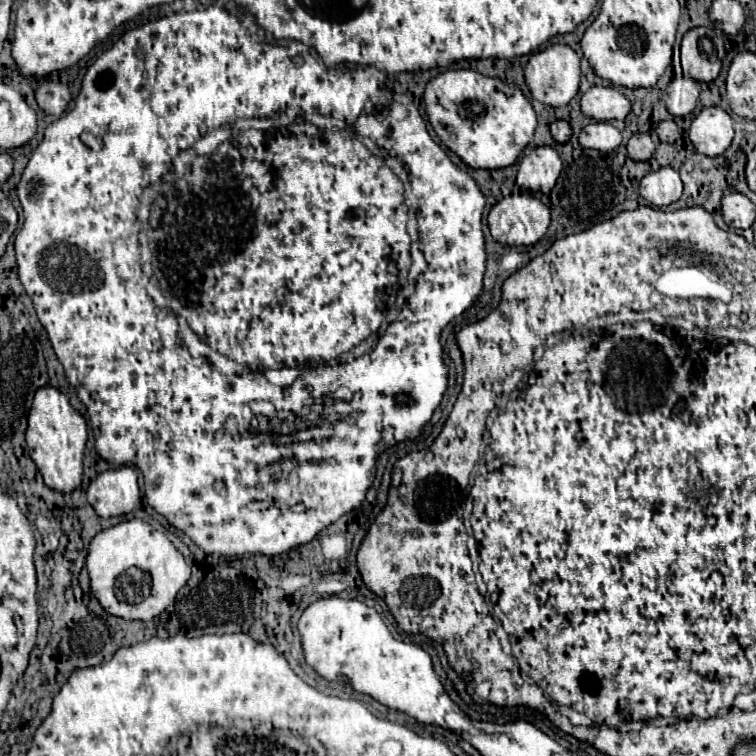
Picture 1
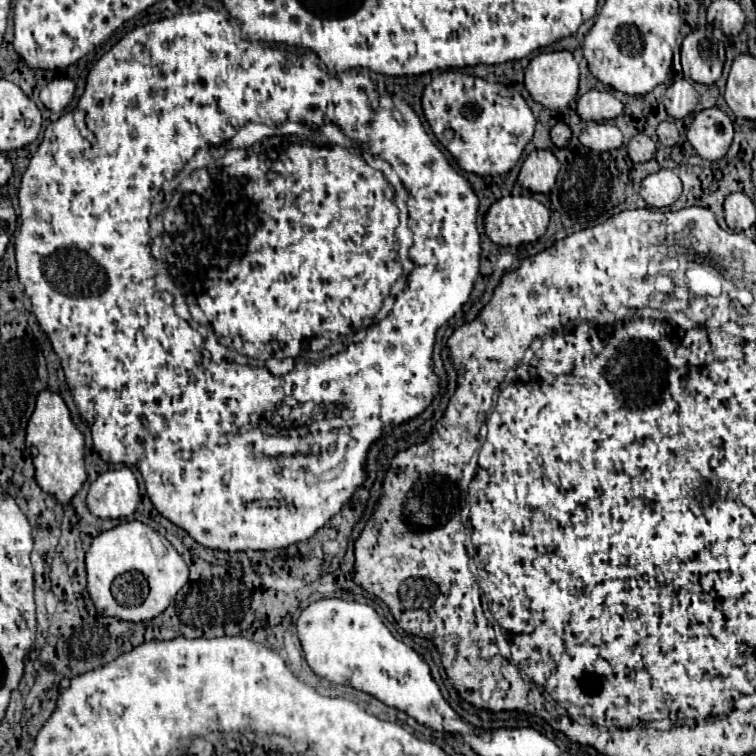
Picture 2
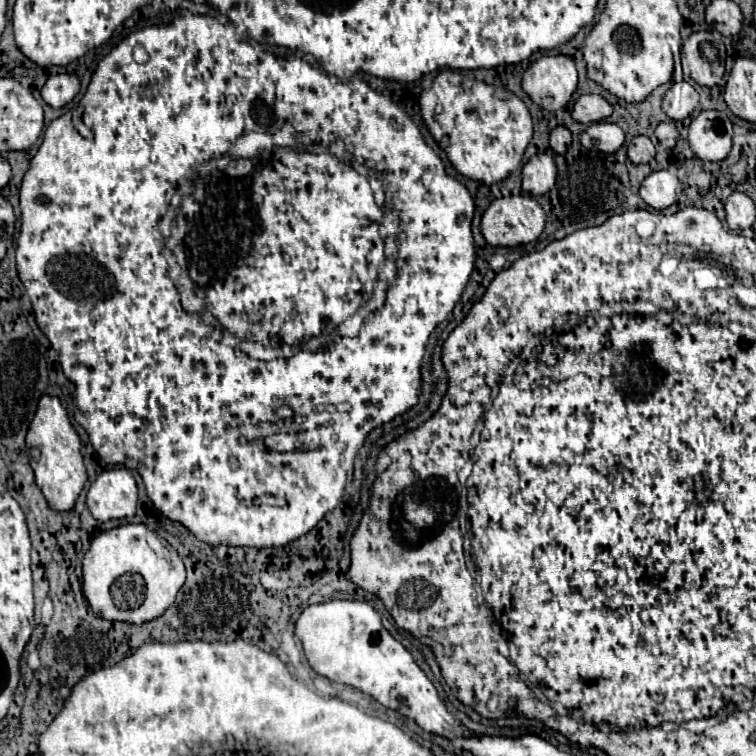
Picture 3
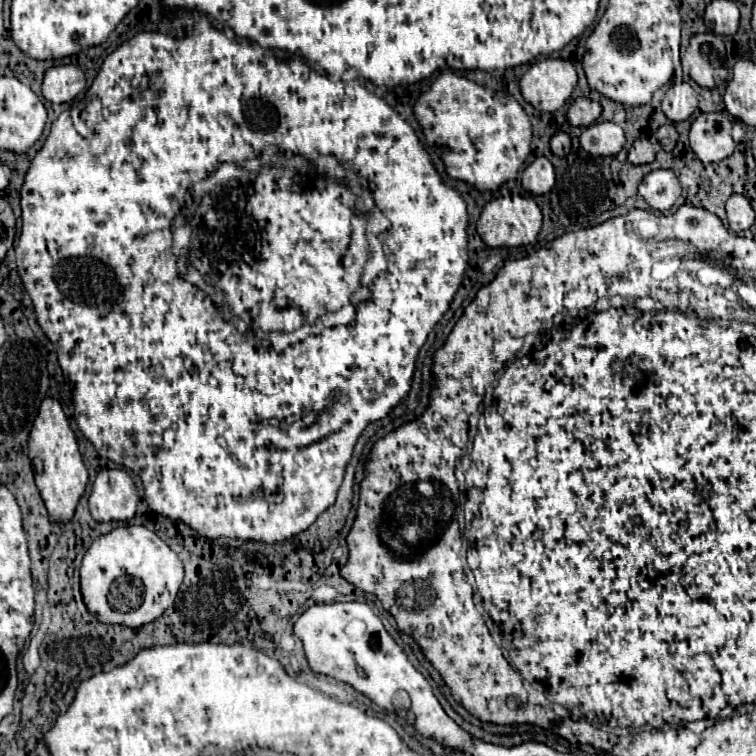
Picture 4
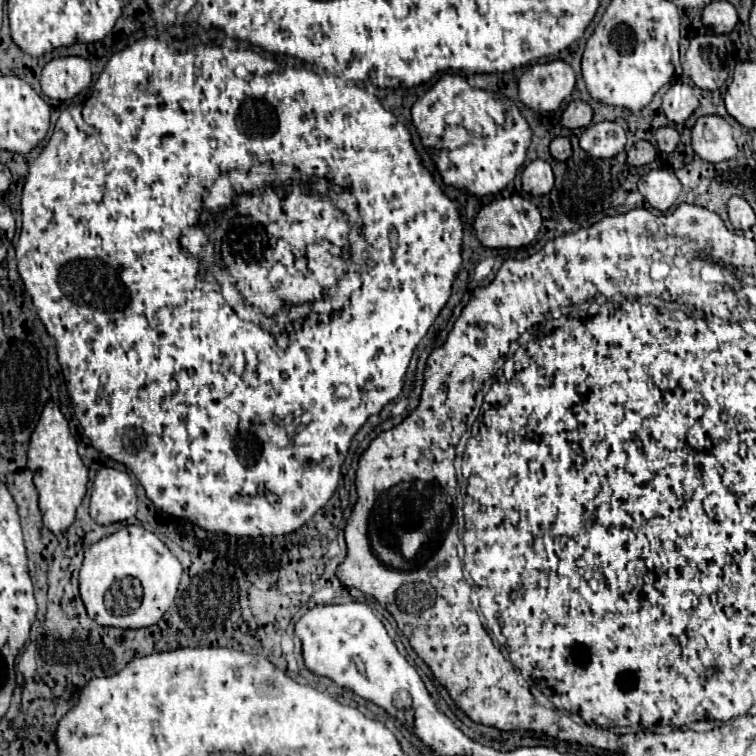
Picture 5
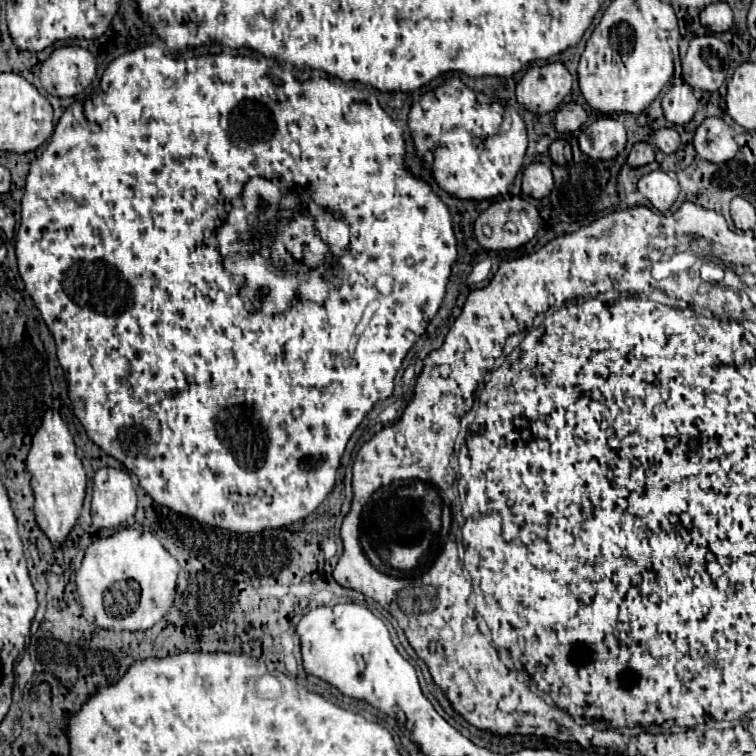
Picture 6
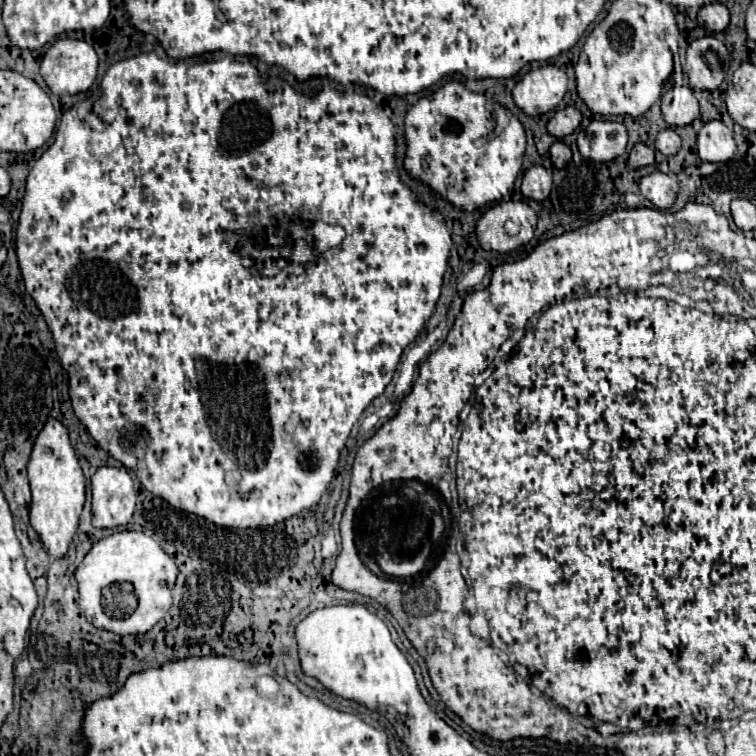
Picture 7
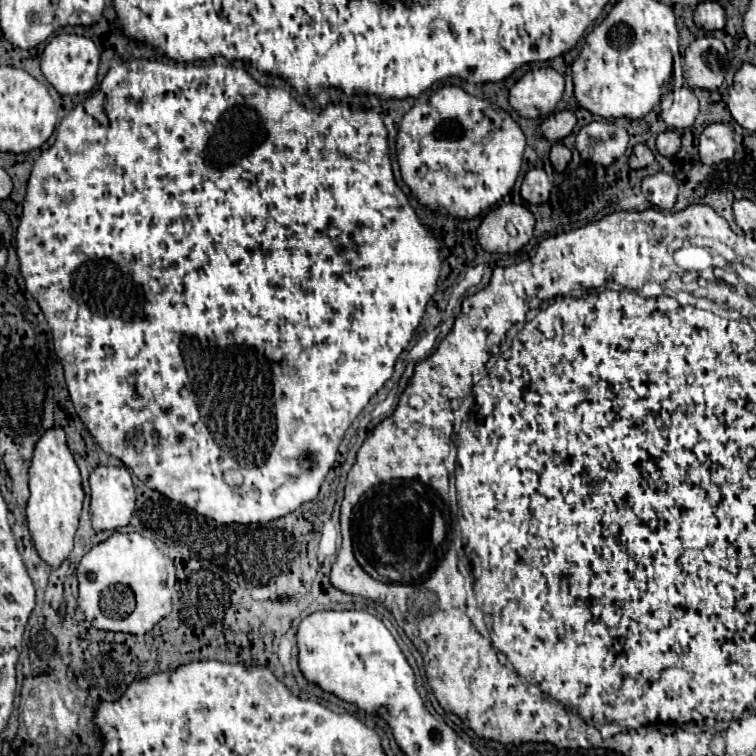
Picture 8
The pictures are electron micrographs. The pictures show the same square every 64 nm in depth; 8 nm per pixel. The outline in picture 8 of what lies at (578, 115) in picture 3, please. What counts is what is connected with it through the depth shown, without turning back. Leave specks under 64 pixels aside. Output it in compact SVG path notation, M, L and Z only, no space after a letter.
M562 110L562 112L554 112L550 114L542 124L540 130L544 134L546 140L550 142L558 142L564 136L568 136L576 126L576 116L572 110Z

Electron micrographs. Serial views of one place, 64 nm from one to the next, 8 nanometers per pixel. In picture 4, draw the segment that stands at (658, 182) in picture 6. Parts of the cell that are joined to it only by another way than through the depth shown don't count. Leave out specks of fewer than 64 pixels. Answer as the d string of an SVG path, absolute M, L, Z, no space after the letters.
M652 170L642 178L638 192L654 210L664 212L678 200L680 182L672 170Z

